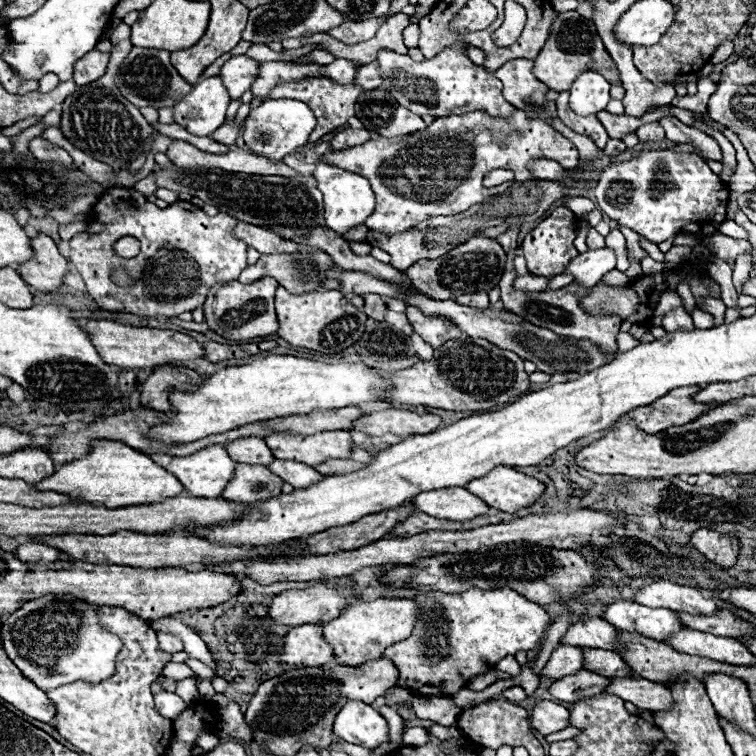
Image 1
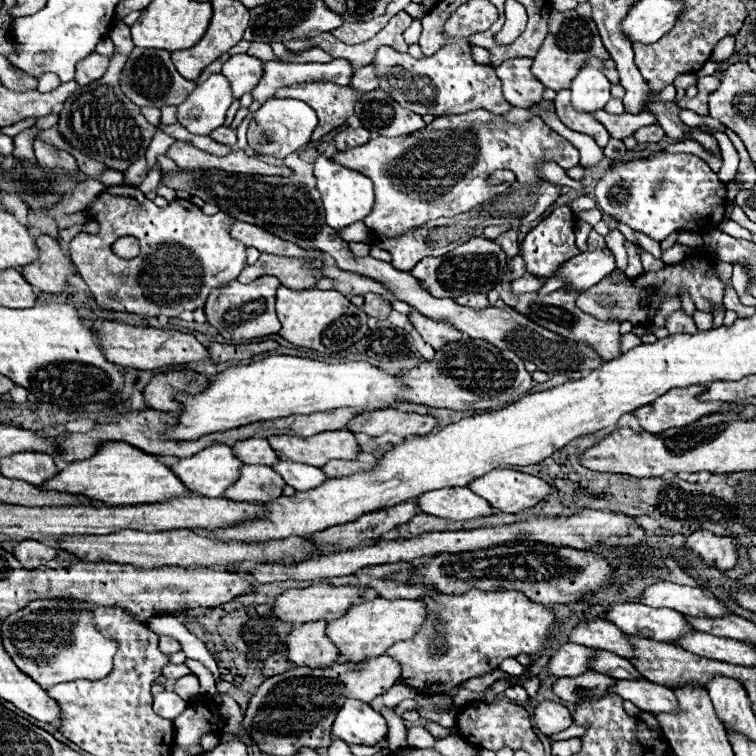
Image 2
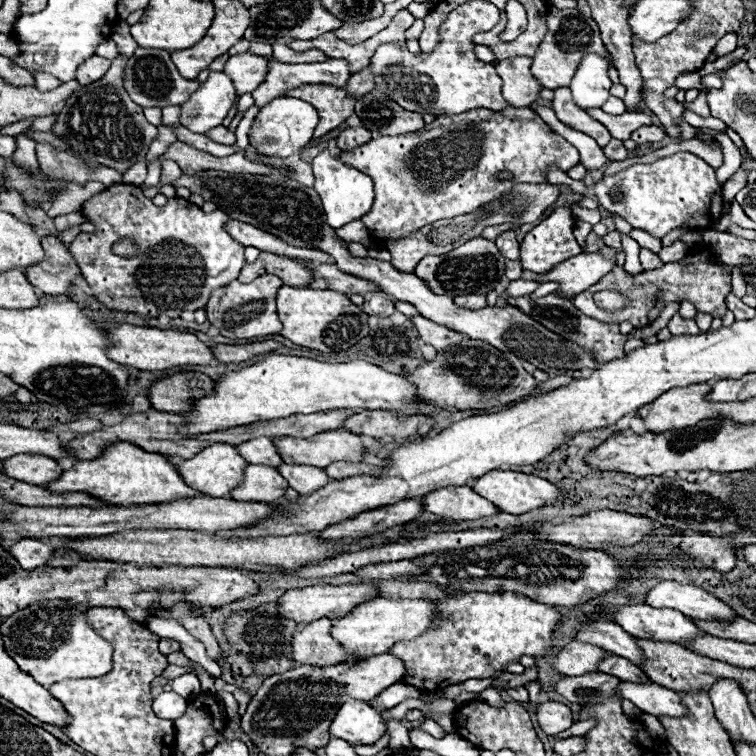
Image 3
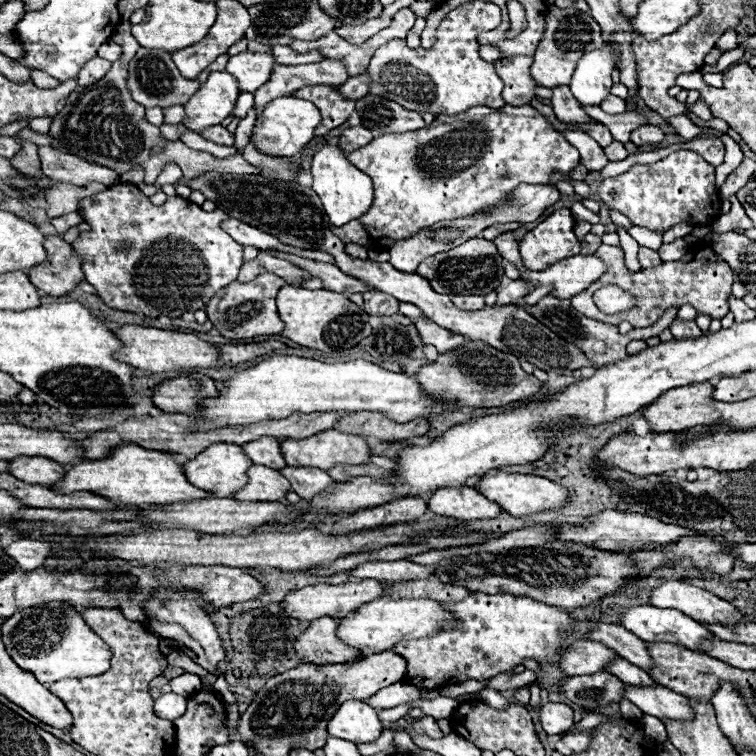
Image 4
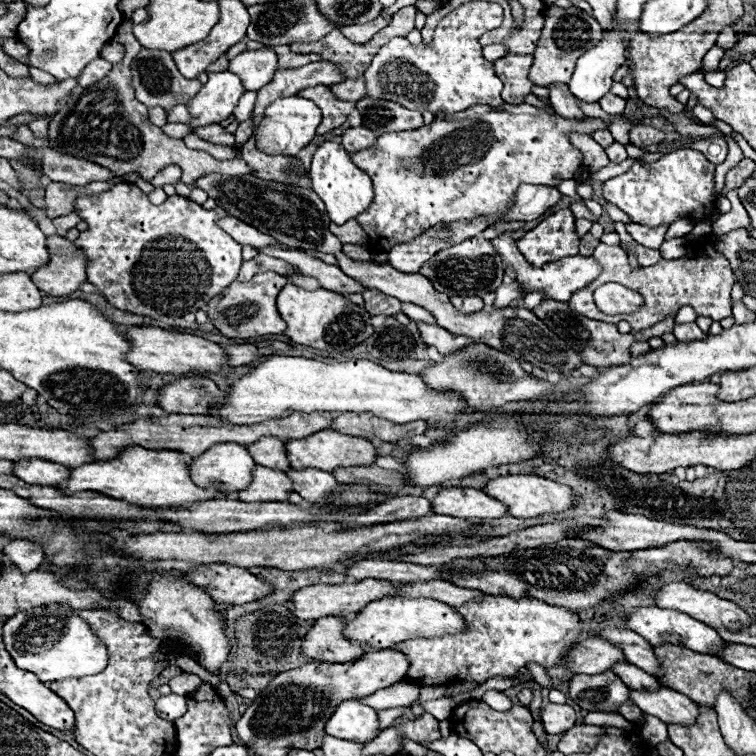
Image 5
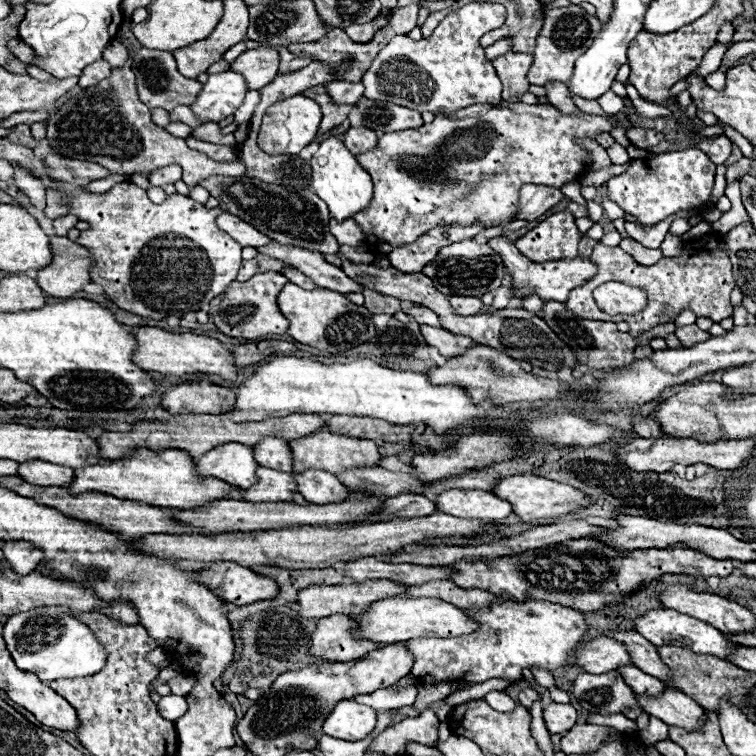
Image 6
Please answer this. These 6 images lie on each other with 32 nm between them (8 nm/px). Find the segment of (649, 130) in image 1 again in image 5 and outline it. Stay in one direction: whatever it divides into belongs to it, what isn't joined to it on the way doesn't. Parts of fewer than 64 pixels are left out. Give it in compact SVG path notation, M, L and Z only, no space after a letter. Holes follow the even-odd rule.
M634 126L630 130L630 142L638 148L646 148L652 144L660 144L664 140L664 132L652 126Z

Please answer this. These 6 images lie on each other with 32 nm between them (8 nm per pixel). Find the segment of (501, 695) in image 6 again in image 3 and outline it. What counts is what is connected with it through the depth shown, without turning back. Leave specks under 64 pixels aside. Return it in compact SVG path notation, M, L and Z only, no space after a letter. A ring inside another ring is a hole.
M492 687L484 690L480 694L480 699L483 702L496 707L500 707L504 703L504 700L501 698L499 692Z

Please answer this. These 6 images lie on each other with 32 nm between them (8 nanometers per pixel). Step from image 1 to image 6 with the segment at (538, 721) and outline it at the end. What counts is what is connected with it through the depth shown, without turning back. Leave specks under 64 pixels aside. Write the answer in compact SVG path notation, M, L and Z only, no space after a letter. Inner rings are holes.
M550 702L544 708L544 722L550 734L564 734L576 724L576 710L570 704L558 704Z

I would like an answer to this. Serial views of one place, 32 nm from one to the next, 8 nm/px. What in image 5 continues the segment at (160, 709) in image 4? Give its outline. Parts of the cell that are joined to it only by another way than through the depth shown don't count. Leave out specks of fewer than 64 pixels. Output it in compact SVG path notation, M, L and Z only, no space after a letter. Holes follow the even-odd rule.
M178 694L160 696L156 700L156 710L158 710L158 716L162 716L164 720L176 720L180 718L180 714L186 712L186 698Z

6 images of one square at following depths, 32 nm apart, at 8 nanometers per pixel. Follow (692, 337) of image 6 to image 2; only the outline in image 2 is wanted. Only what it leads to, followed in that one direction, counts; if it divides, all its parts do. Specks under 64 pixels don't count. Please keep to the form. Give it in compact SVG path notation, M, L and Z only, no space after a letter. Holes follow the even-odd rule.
M676 310L668 320L666 320L666 328L668 328L668 332L670 334L678 334L680 330L688 330L690 334L696 334L696 324L694 324L694 320L690 318L690 316L686 316L686 314L682 314L682 310Z

